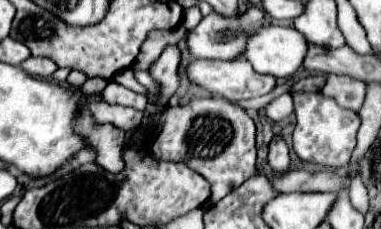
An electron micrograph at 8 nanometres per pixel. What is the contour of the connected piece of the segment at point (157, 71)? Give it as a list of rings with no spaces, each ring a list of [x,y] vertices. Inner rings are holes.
[[[173,44],[163,50],[159,60],[153,64],[149,74],[161,84],[161,104],[167,108],[169,98],[179,86],[179,64],[181,64],[181,50]]]

